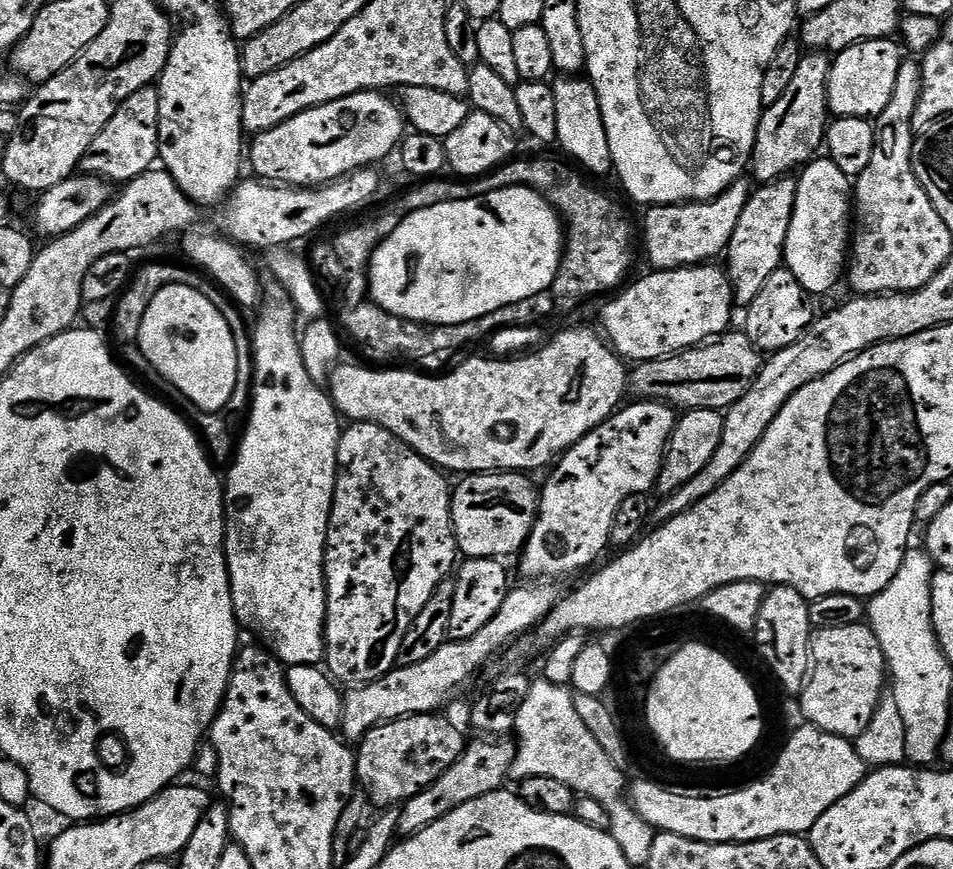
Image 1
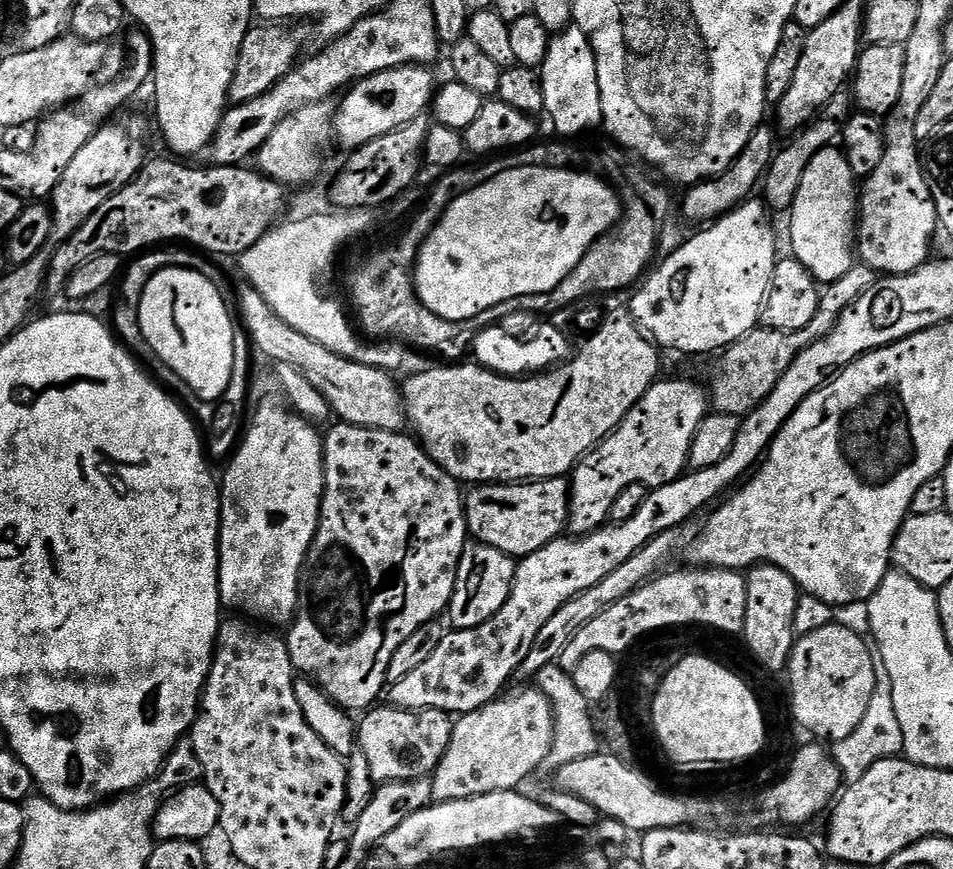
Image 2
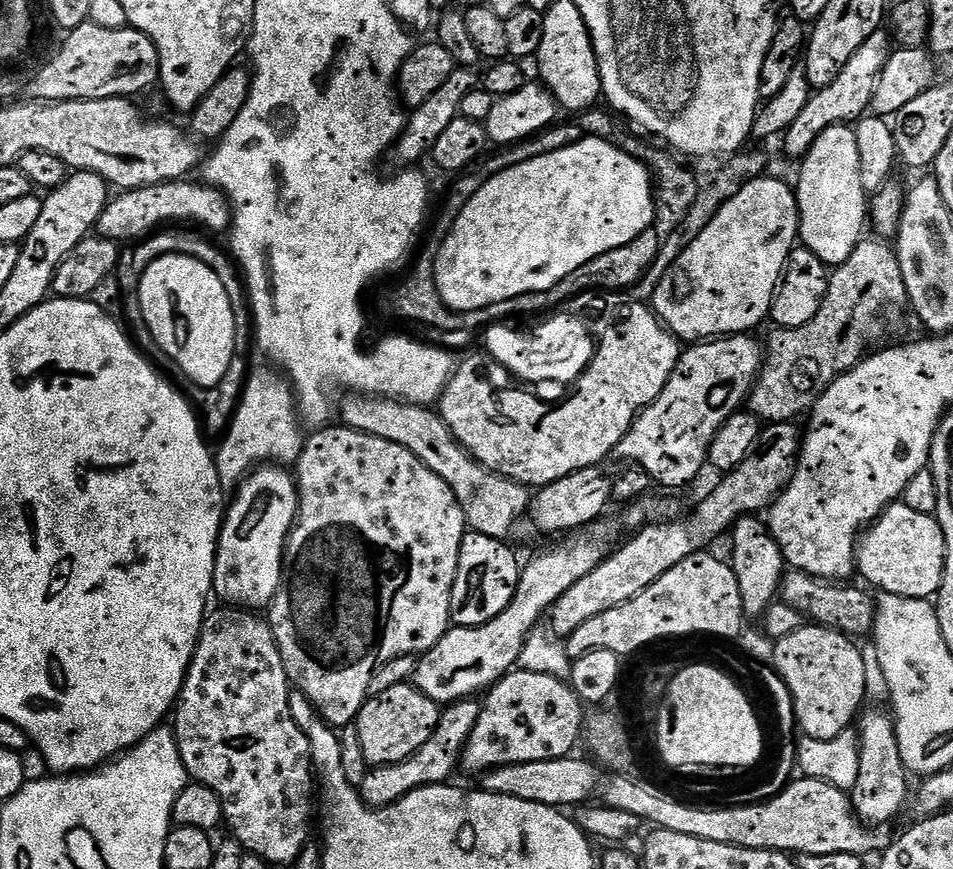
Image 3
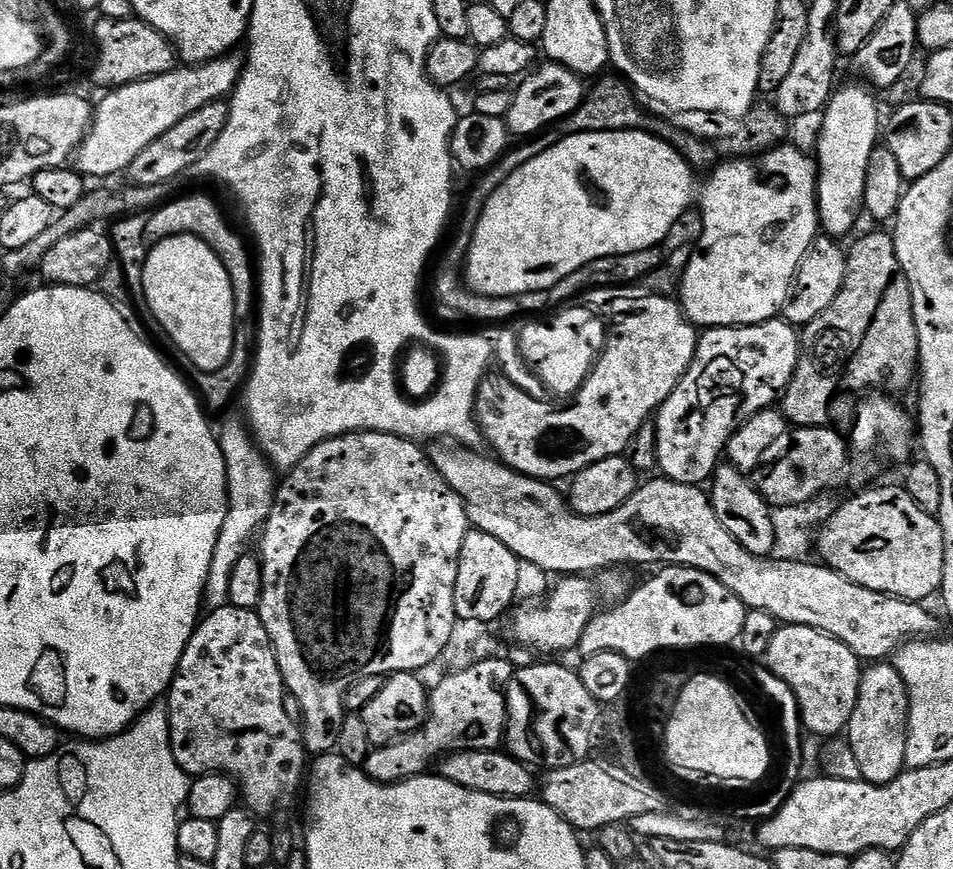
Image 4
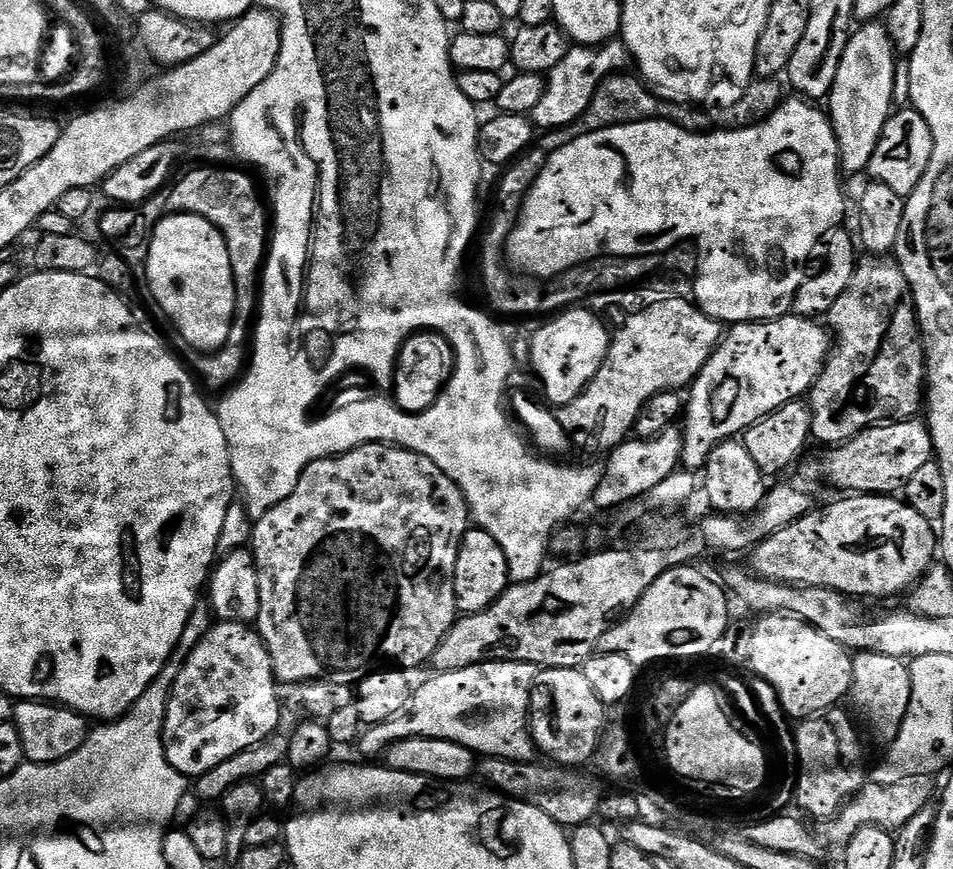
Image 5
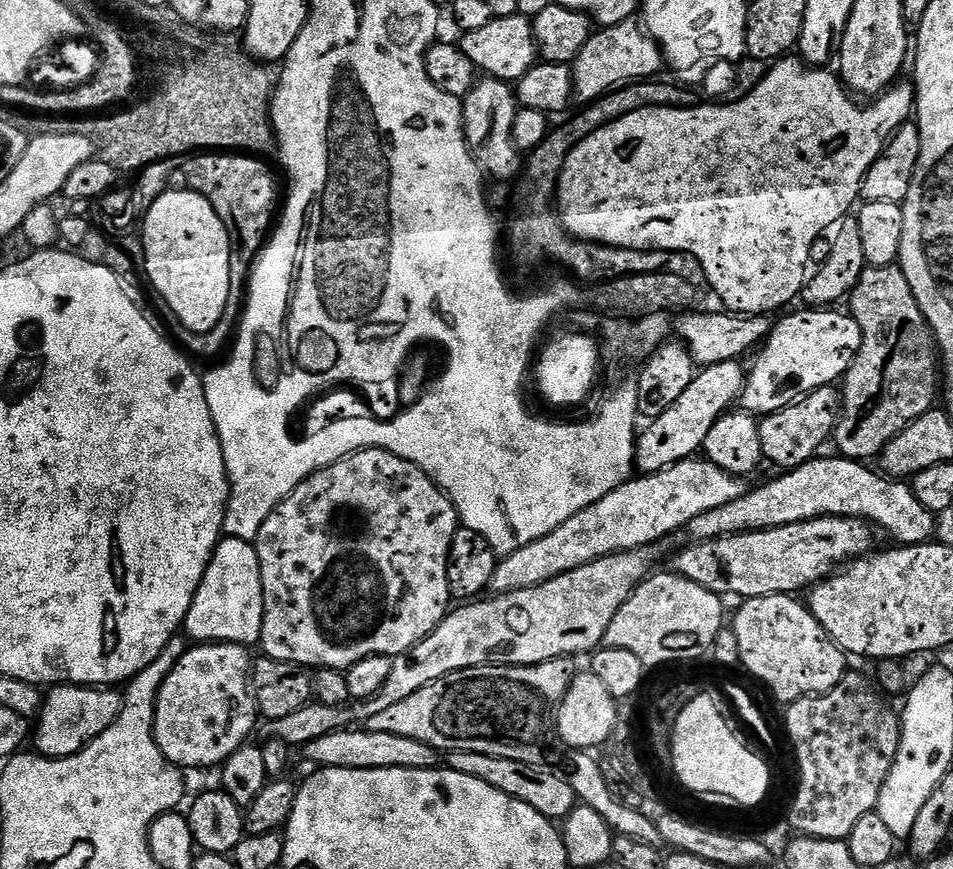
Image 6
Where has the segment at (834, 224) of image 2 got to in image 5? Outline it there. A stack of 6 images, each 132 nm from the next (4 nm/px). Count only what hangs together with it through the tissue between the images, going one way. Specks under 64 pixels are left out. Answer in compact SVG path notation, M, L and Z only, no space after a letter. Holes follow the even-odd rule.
M861 23L848 37L842 62L838 62L838 78L834 78L834 86L826 100L840 147L840 167L845 173L863 173L867 169L874 146L878 146L878 138L894 111L892 99L896 96L896 60L896 47L892 45L883 23Z

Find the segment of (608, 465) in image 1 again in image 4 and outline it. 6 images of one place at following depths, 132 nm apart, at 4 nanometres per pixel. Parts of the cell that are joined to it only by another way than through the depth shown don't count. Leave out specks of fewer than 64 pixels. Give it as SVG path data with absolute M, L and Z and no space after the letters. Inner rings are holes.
M783 318L734 328L707 329L699 337L691 366L670 398L666 398L664 405L655 413L659 471L667 479L683 484L700 486L711 481L722 463L730 438L747 420L754 418L754 414L773 407L781 399L799 361L800 337L797 329Z

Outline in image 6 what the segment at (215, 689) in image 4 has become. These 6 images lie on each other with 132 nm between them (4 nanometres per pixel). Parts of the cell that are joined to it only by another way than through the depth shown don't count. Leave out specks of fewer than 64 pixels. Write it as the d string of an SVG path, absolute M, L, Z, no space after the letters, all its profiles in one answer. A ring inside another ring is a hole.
M202 644L189 647L178 658L178 666L170 670L166 682L156 699L154 736L160 753L181 770L188 768L212 768L223 765L243 744L249 743L258 721L256 698L250 687L249 649L242 644Z

